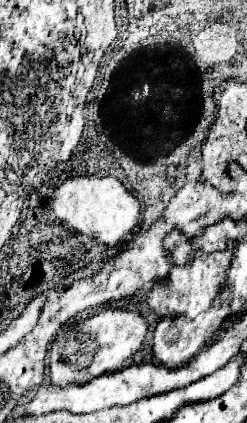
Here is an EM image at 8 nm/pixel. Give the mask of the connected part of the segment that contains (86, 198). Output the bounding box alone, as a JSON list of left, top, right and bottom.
[50,176,140,246]

